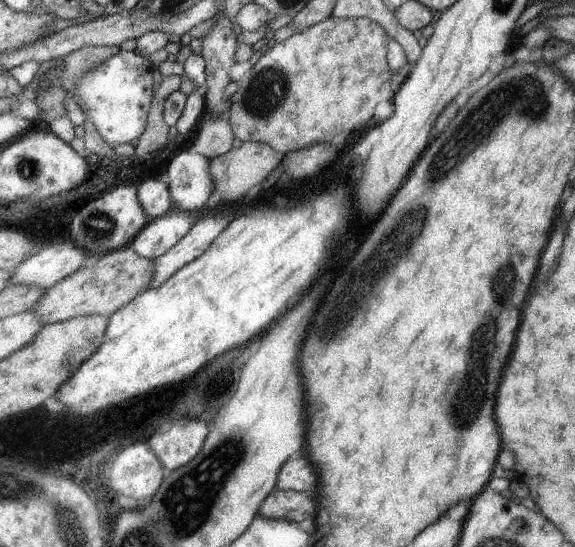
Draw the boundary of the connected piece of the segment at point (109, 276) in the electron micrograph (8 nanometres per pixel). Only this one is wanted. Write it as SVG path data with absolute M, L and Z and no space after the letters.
M129 245L97 257L90 265L67 275L46 290L29 309L43 324L53 324L80 316L110 316L135 296L148 289L155 270L155 261L140 256Z

